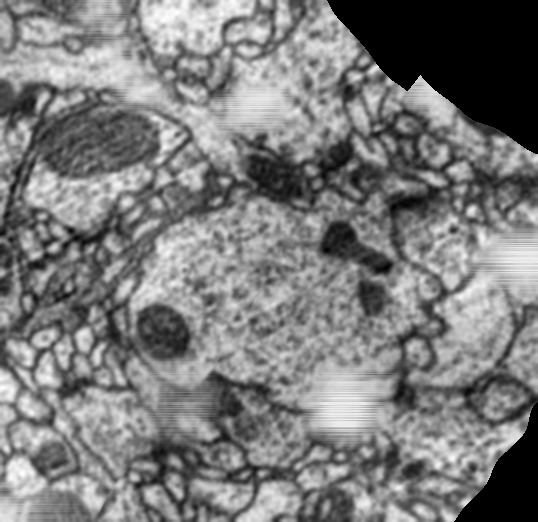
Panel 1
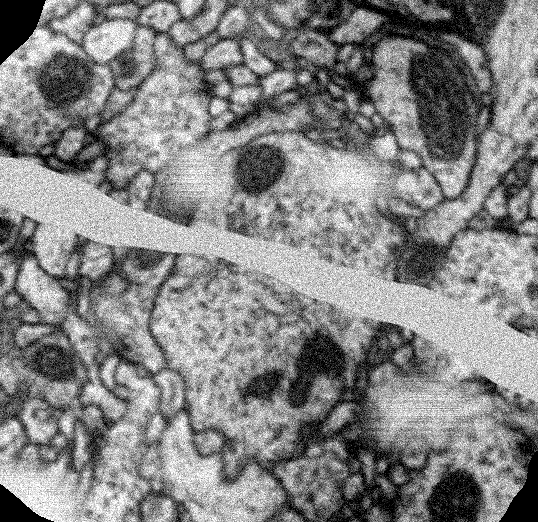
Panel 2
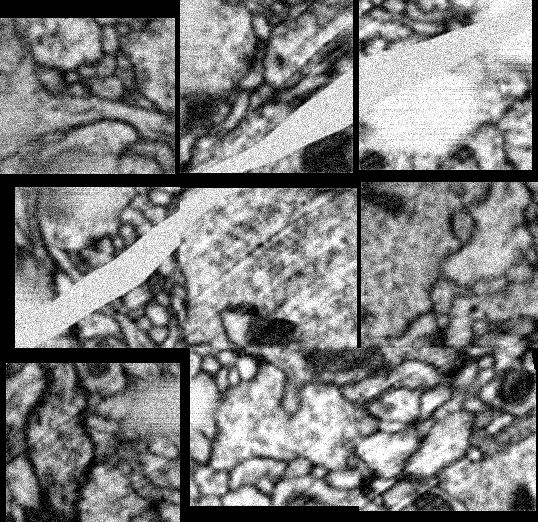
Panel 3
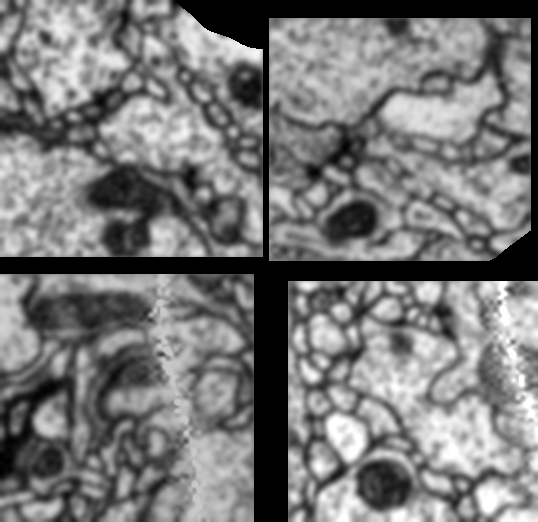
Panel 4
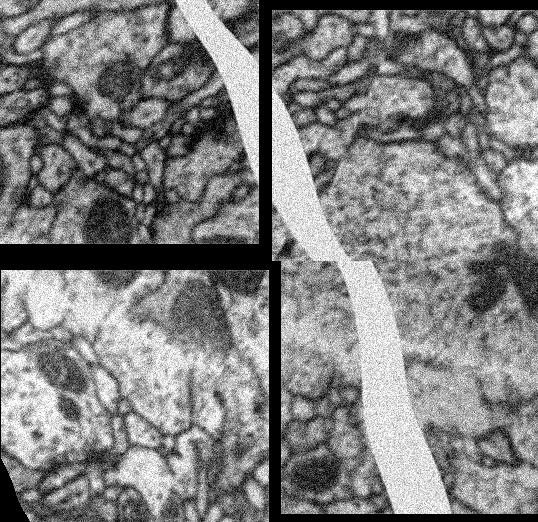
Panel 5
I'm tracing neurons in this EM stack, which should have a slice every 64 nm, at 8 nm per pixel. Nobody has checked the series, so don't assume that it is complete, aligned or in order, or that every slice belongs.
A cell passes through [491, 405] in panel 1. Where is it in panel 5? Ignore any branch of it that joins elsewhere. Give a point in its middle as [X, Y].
[494, 446]

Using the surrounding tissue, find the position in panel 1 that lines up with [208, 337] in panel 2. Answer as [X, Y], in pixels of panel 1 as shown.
[324, 353]

